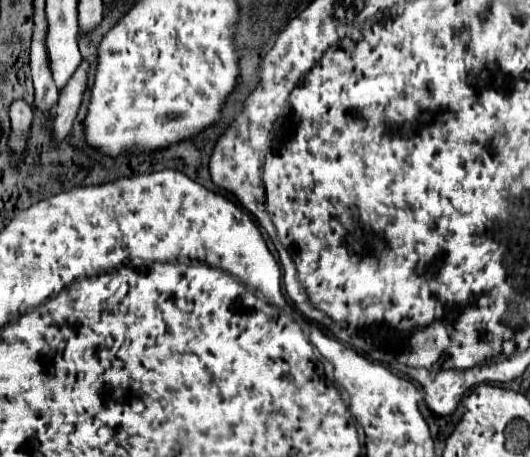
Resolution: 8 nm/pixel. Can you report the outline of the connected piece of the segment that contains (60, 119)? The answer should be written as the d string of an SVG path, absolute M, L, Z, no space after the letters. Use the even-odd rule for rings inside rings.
M83 61L77 71L73 73L73 77L69 79L69 83L61 89L59 93L59 103L57 103L57 115L55 115L55 123L53 123L53 139L59 143L61 139L65 139L65 135L71 131L73 121L77 117L83 93L87 89L87 71L89 71L89 63Z

